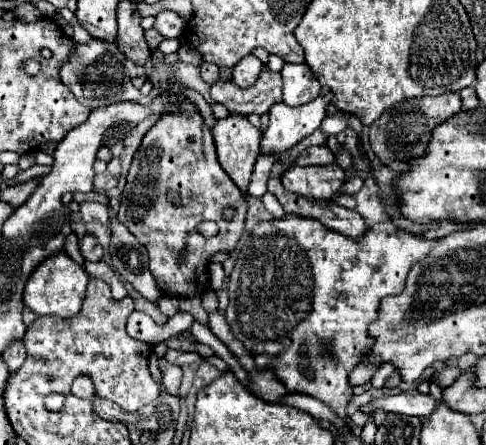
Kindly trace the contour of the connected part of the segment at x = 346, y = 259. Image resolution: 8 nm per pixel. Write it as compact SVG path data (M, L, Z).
M285 215L283 219L261 221L247 235L231 271L229 307L225 311L227 323L245 349L253 353L259 369L271 367L289 391L311 395L349 421L347 405L353 397L353 389L347 377L373 347L373 337L367 333L367 327L377 319L379 301L385 295L401 293L411 265L423 259L435 243L437 239L427 241L423 237L415 237L397 229L391 221L369 227L365 237L359 241L333 233L331 229L325 229L321 221L313 221L309 217Z

